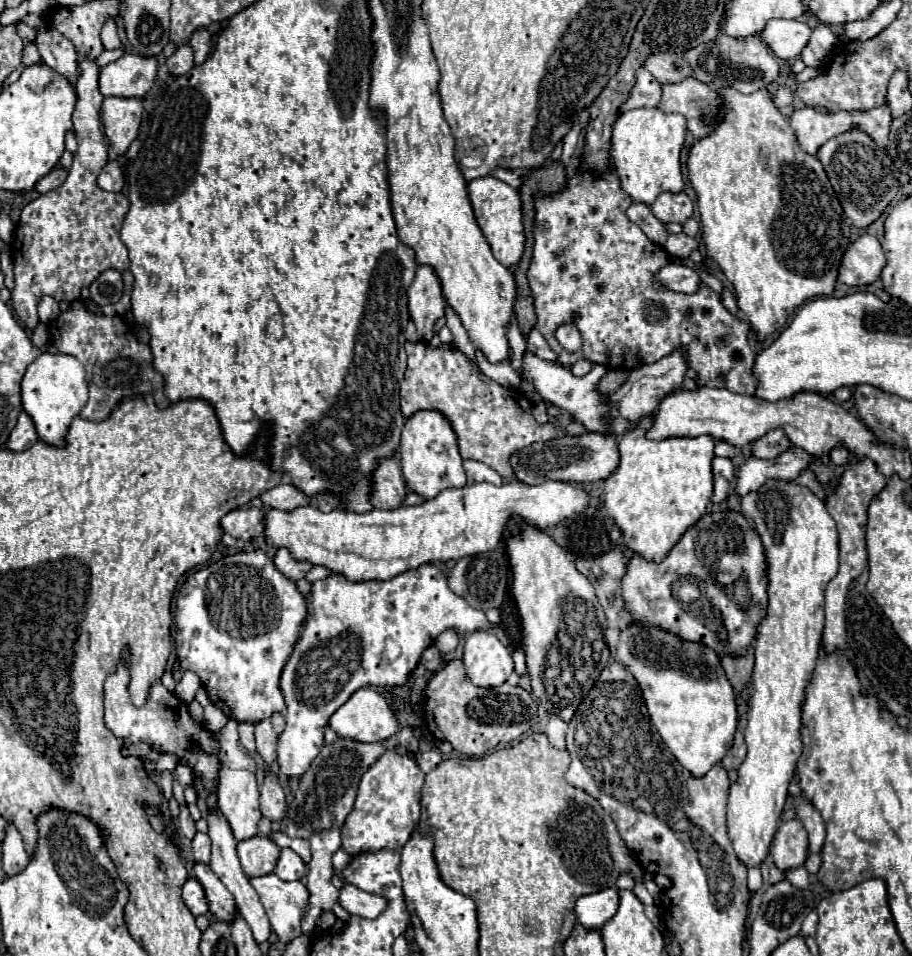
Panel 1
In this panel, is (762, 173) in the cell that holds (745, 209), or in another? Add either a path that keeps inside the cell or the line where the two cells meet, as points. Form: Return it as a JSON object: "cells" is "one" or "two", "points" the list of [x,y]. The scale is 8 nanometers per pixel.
{"cells":"one","points":[[750,210]]}

